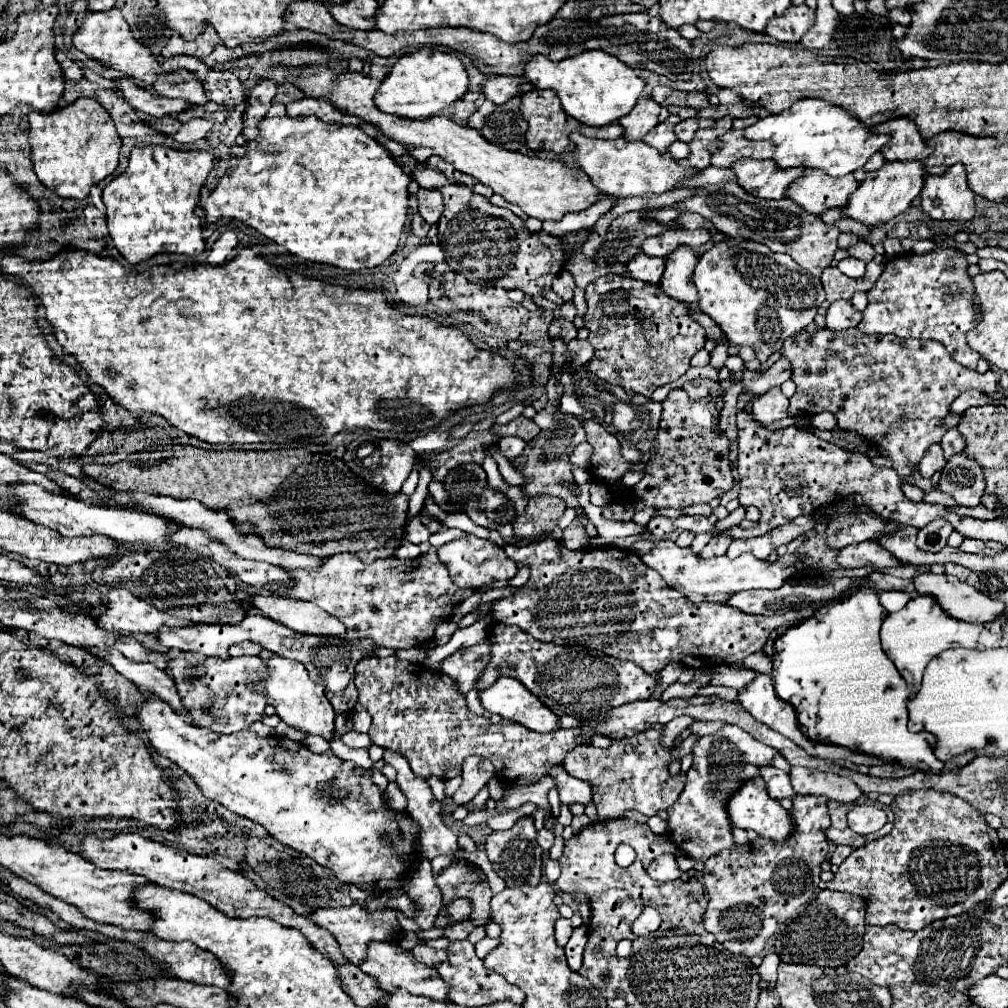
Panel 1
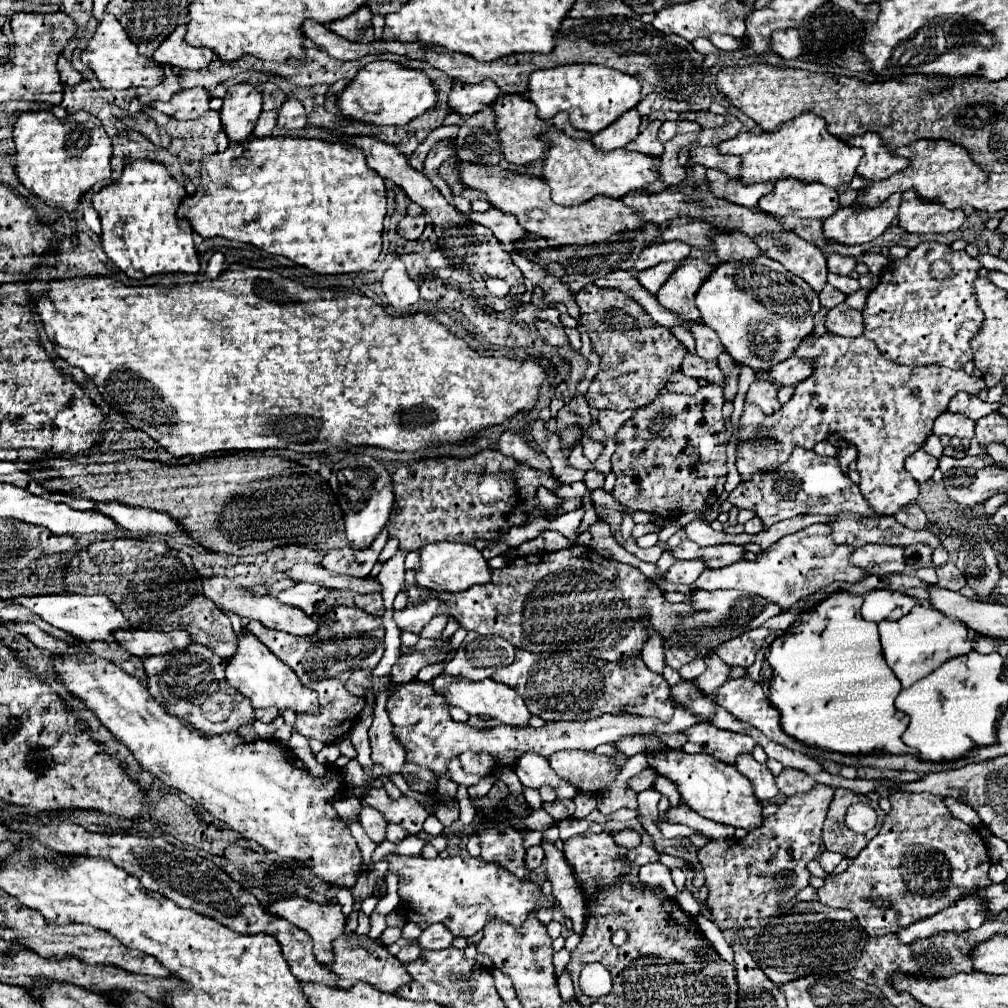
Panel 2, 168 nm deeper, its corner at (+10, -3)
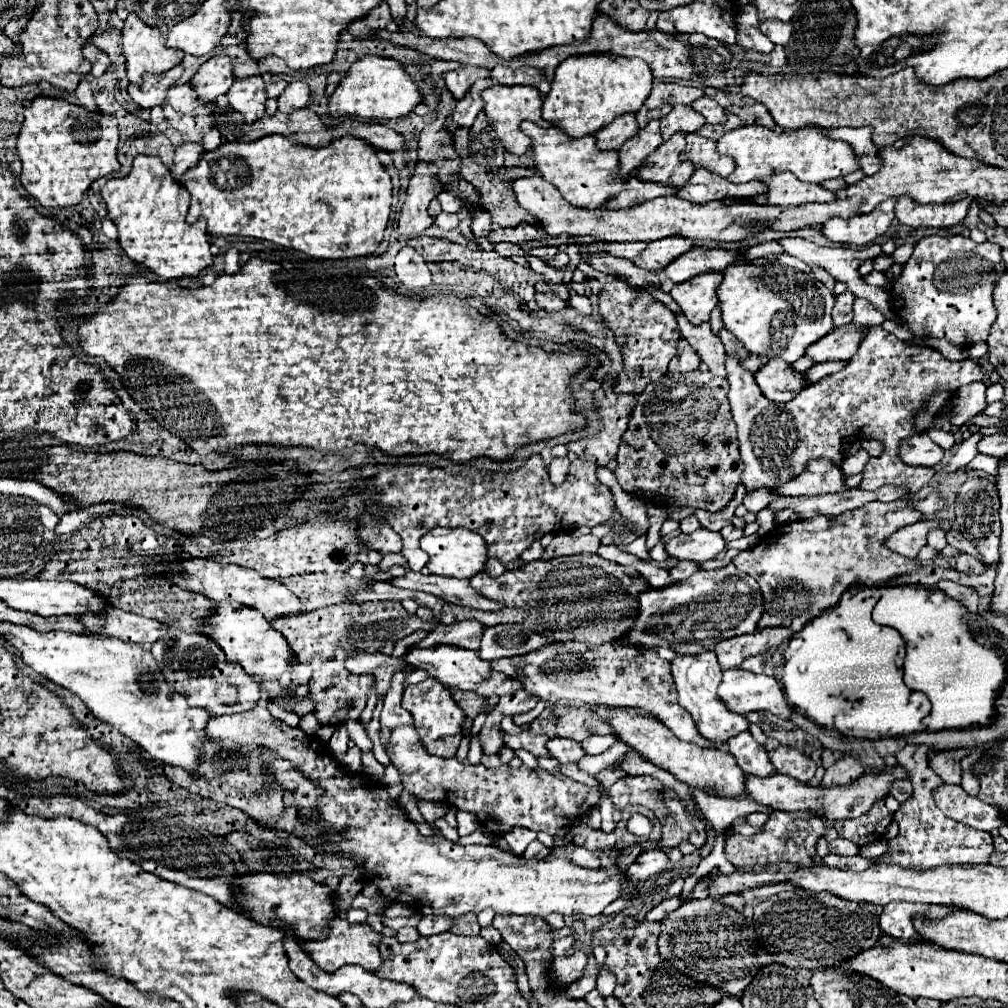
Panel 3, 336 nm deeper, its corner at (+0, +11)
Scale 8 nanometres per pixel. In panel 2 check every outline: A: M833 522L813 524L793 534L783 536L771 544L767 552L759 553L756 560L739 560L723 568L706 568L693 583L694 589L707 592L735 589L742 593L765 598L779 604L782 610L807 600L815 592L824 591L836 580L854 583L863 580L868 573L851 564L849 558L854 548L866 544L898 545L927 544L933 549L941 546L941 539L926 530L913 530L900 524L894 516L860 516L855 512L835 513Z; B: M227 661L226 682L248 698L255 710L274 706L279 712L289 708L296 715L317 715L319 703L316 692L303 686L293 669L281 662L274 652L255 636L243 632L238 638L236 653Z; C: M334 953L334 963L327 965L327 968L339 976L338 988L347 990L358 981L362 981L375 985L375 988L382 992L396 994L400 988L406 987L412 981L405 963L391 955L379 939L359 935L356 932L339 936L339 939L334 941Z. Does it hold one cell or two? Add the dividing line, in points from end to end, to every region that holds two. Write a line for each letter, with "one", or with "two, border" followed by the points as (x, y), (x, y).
A: two, border (828, 524), (831, 538), (836, 543), (854, 547)
B: one
C: one

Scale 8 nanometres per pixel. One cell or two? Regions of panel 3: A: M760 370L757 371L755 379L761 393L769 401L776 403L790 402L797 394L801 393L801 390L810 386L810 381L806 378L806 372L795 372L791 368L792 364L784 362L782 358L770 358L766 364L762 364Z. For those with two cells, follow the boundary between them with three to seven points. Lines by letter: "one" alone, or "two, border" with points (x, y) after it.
A: one

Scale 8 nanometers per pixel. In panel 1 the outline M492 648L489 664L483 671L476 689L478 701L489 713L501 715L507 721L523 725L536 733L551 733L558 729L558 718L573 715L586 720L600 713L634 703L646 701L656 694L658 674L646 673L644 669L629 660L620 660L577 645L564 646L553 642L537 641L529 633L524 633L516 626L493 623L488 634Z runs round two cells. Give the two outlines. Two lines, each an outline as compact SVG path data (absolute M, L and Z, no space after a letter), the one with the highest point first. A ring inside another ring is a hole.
M499 623L492 624L488 638L492 643L489 664L476 689L490 687L499 677L512 677L523 683L558 718L573 715L586 720L621 705L646 701L656 694L660 676L646 673L629 660L616 659L588 647L537 641L519 627Z
M499 677L490 687L478 690L478 701L489 713L536 733L551 733L559 727L557 715L512 677Z

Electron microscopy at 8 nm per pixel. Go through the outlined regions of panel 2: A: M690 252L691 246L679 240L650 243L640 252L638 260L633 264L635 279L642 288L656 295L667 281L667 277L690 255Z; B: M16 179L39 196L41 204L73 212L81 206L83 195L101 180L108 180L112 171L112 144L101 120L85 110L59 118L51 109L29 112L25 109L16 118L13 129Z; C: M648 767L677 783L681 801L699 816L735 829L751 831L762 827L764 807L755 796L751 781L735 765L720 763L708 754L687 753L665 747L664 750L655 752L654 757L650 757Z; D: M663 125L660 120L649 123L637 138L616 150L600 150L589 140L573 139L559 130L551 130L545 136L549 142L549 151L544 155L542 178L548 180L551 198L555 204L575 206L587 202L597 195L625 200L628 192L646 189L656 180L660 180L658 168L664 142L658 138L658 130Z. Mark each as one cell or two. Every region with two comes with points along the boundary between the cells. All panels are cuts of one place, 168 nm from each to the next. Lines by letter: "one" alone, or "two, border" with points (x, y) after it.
A: two, border (678, 263), (660, 262), (654, 266), (634, 272)
B: one
C: one
D: two, border (625, 148), (642, 153), (658, 157)

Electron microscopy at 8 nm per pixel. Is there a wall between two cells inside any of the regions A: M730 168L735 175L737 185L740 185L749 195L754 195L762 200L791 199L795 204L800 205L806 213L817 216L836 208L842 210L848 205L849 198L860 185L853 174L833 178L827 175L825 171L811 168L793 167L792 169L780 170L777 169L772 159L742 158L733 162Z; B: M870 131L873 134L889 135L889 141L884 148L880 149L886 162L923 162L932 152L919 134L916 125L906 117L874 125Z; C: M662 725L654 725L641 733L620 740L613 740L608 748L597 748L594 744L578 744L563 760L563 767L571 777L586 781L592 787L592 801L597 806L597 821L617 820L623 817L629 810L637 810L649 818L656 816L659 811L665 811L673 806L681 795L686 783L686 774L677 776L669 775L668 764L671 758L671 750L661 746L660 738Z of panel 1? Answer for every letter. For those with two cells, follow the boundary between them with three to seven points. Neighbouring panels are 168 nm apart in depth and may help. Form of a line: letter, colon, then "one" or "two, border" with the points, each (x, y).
A: two, border (805, 169), (787, 188), (784, 192), (784, 197)
B: one
C: one

